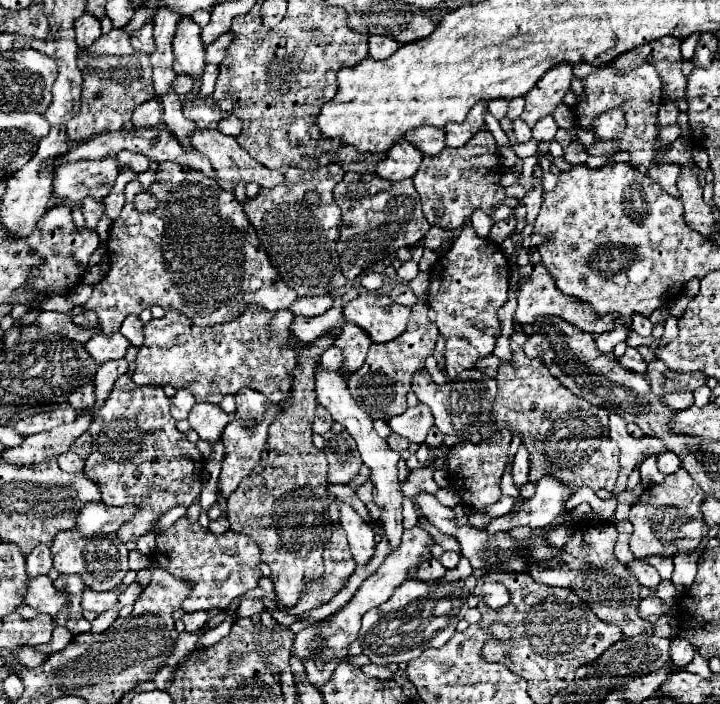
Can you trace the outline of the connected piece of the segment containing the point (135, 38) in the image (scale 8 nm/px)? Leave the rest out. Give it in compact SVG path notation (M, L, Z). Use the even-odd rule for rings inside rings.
M146 22L140 30L136 30L130 38L132 46L136 50L142 50L146 54L152 54L154 52L154 38L152 38L152 22Z

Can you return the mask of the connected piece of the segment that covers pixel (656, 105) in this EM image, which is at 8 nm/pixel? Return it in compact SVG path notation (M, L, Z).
M642 64L640 68L620 74L610 66L602 66L598 70L594 70L592 74L588 74L584 80L584 96L576 106L576 124L584 130L592 128L592 120L606 111L613 108L622 108L624 116L626 116L626 130L620 138L612 138L612 140L600 140L594 134L594 144L592 146L584 146L584 150L590 156L614 156L618 152L628 152L630 154L630 164L640 168L640 172L644 172L646 176L650 176L652 180L656 180L656 184L662 186L662 190L670 196L678 196L678 188L676 188L676 180L680 174L680 166L674 162L656 162L658 154L664 154L668 144L658 148L656 142L660 138L660 130L658 130L658 110L662 104L662 82L660 76L656 72L656 68L652 68L652 64Z

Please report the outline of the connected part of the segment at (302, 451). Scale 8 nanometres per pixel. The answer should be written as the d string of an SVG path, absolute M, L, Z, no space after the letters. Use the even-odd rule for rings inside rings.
M336 330L328 336L320 336L316 344L308 344L308 356L304 356L304 360L300 360L300 364L290 372L294 378L290 390L292 404L272 420L260 464L228 498L226 518L230 520L230 528L258 542L262 562L272 570L270 580L274 584L274 592L288 608L296 604L310 580L322 576L322 552L324 544L328 544L328 536L332 534L328 516L330 496L326 490L326 456L312 444L312 420L318 406L312 376L316 374L316 360L332 346L338 334L340 332Z

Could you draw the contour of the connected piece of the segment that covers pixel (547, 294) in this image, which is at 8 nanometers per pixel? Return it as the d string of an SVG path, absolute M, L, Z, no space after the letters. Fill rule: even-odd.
M530 264L530 266L520 268L520 276L522 276L524 290L520 290L520 296L518 296L518 308L516 308L516 314L514 314L516 322L532 324L538 316L546 314L546 316L560 316L560 318L568 320L570 324L574 324L580 330L590 332L590 334L604 334L604 332L610 332L616 326L612 316L598 318L598 316L594 316L594 312L590 310L588 304L580 304L576 298L568 298L566 294L558 292L556 284L552 282L552 276L548 274L548 270L542 264Z

